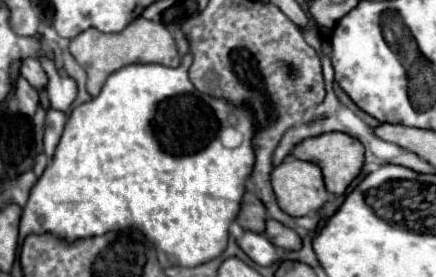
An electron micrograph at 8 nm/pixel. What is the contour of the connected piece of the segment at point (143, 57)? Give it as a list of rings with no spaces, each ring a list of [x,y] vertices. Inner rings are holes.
[[[137,17],[137,21],[133,21],[133,25],[127,25],[121,33],[101,33],[97,29],[87,29],[85,33],[79,33],[75,39],[71,39],[69,51],[75,57],[75,61],[87,71],[87,91],[91,97],[99,95],[103,83],[111,73],[127,65],[159,63],[165,67],[177,67],[181,63],[173,35],[163,25],[147,21],[143,17]]]

